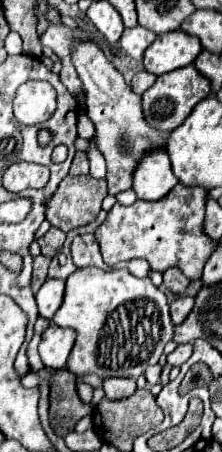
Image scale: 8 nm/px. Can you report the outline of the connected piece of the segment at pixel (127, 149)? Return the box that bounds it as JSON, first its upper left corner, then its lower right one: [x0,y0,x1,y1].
[72,40,166,196]

